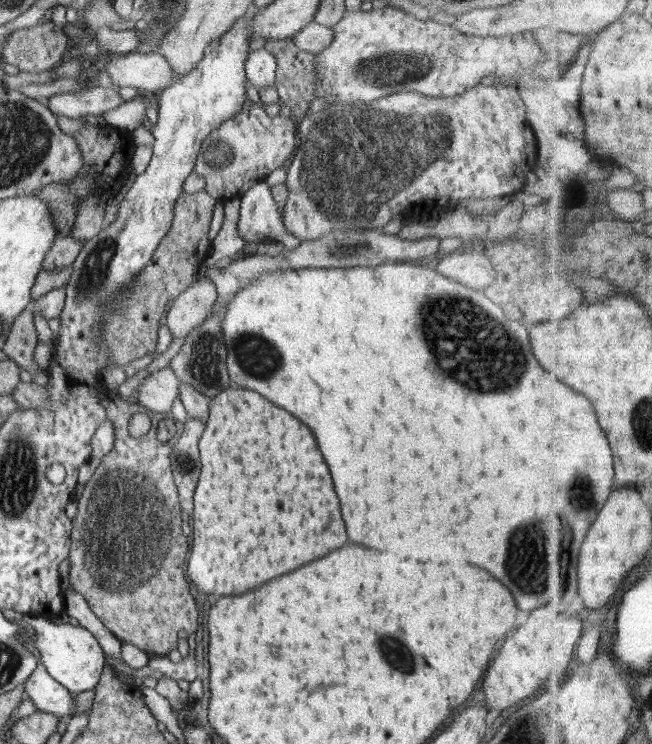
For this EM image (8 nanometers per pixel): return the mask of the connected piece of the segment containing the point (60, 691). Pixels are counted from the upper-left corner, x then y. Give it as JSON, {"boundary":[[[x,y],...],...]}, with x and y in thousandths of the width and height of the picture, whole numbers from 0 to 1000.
{"boundary":[[[58,880],[58,895],[49,902],[43,914],[37,918],[38,938],[46,938],[58,956],[67,956],[89,961],[103,969],[113,953],[113,937],[117,933],[104,930],[92,917],[86,917],[71,895],[63,890],[63,882]]]}

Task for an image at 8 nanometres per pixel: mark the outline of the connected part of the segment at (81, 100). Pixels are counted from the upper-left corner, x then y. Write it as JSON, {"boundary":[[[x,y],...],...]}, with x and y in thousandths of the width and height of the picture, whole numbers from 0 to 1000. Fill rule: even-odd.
{"boundary":[[[127,114],[120,122],[77,129],[74,136],[74,147],[83,156],[100,155],[112,160],[135,153],[156,156],[156,152],[163,153],[189,138],[181,122],[153,114]]]}

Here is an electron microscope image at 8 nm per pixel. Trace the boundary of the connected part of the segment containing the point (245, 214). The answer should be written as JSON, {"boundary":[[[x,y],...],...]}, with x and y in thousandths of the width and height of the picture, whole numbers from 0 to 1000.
{"boundary":[[[406,242],[390,246],[368,266],[363,317],[374,320],[374,325],[429,324],[437,335],[451,335],[460,327],[462,323],[439,308],[431,282]]]}

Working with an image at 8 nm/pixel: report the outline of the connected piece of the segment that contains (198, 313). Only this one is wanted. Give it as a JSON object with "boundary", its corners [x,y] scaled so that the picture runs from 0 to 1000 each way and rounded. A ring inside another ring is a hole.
{"boundary":[[[308,374],[270,401],[267,409],[255,422],[255,438],[264,449],[264,454],[288,452],[294,444],[307,438],[319,425],[324,425],[325,414],[337,402],[331,383],[322,375]]]}

